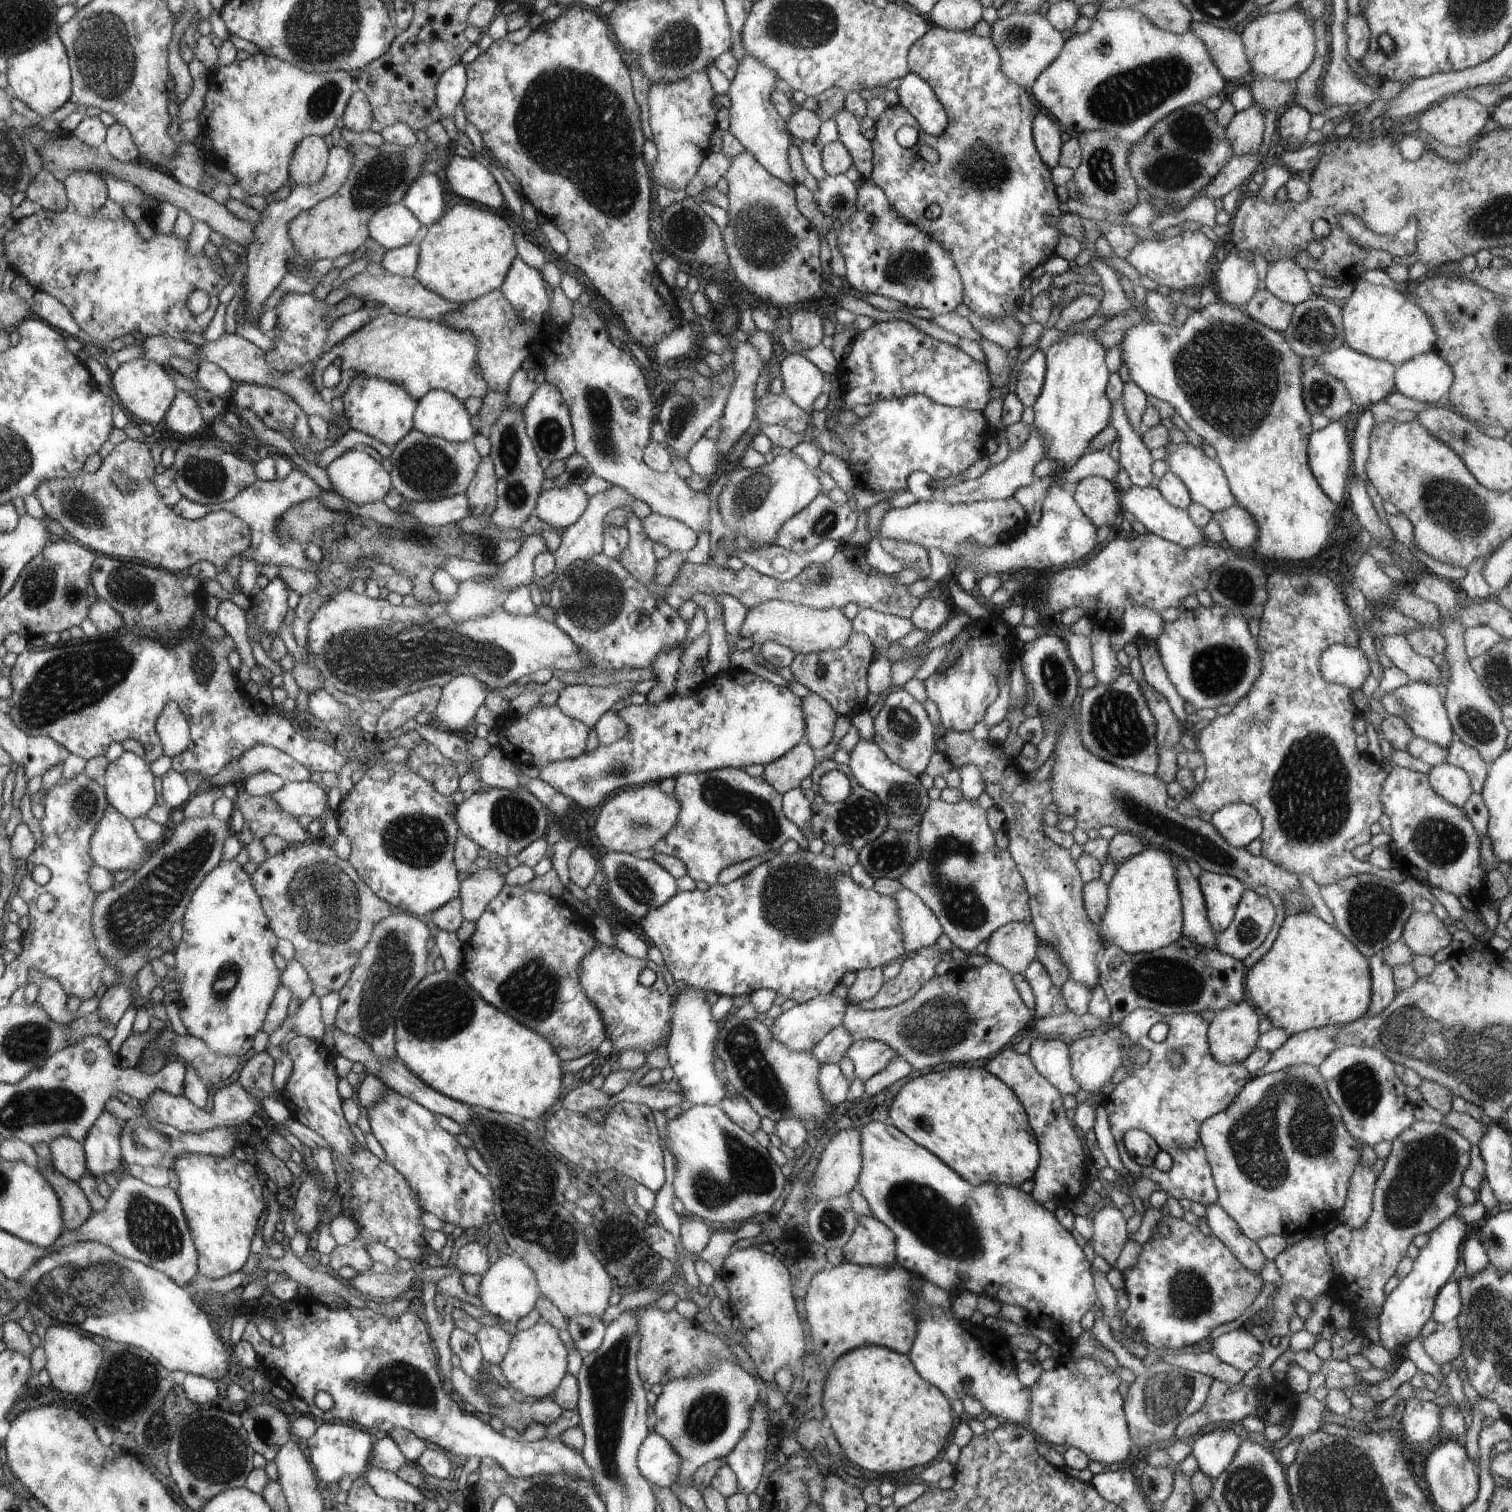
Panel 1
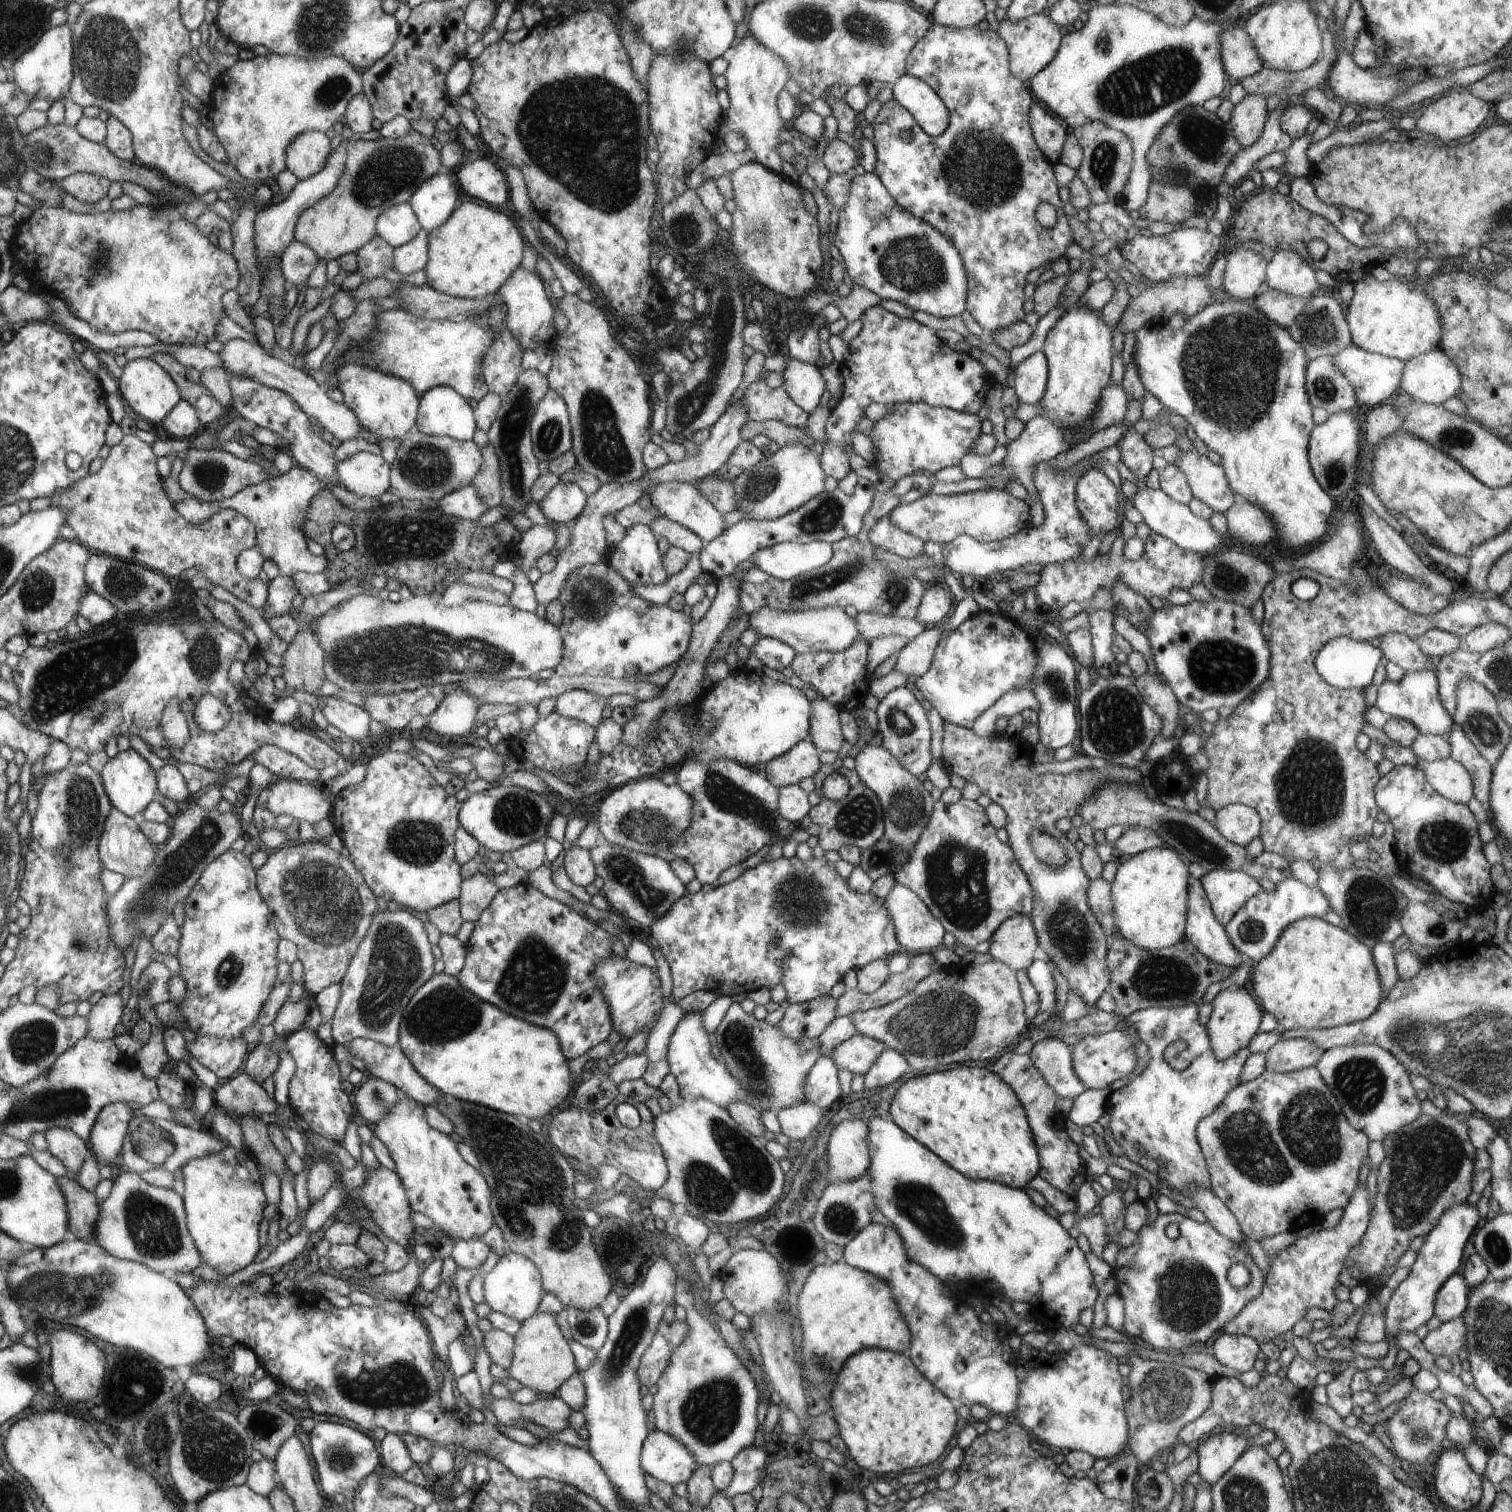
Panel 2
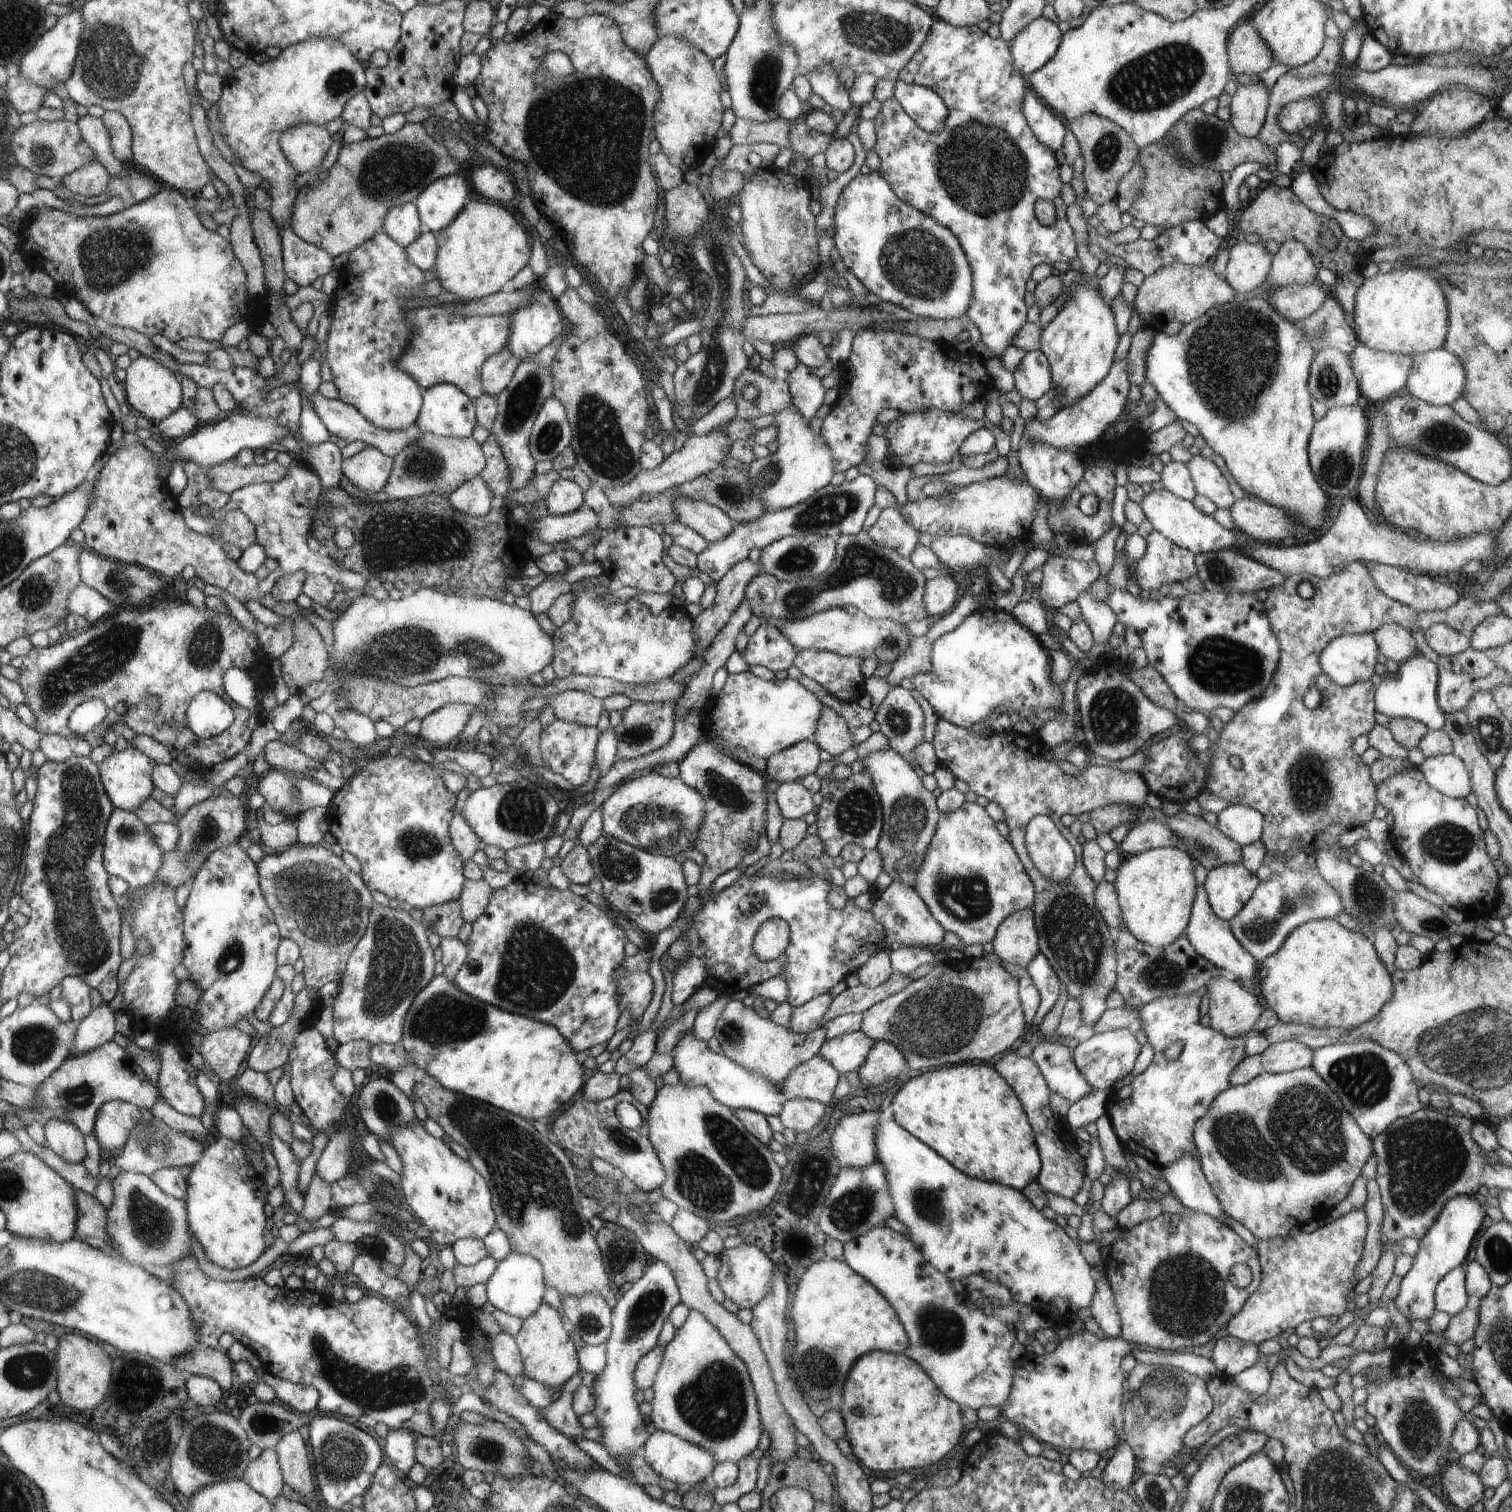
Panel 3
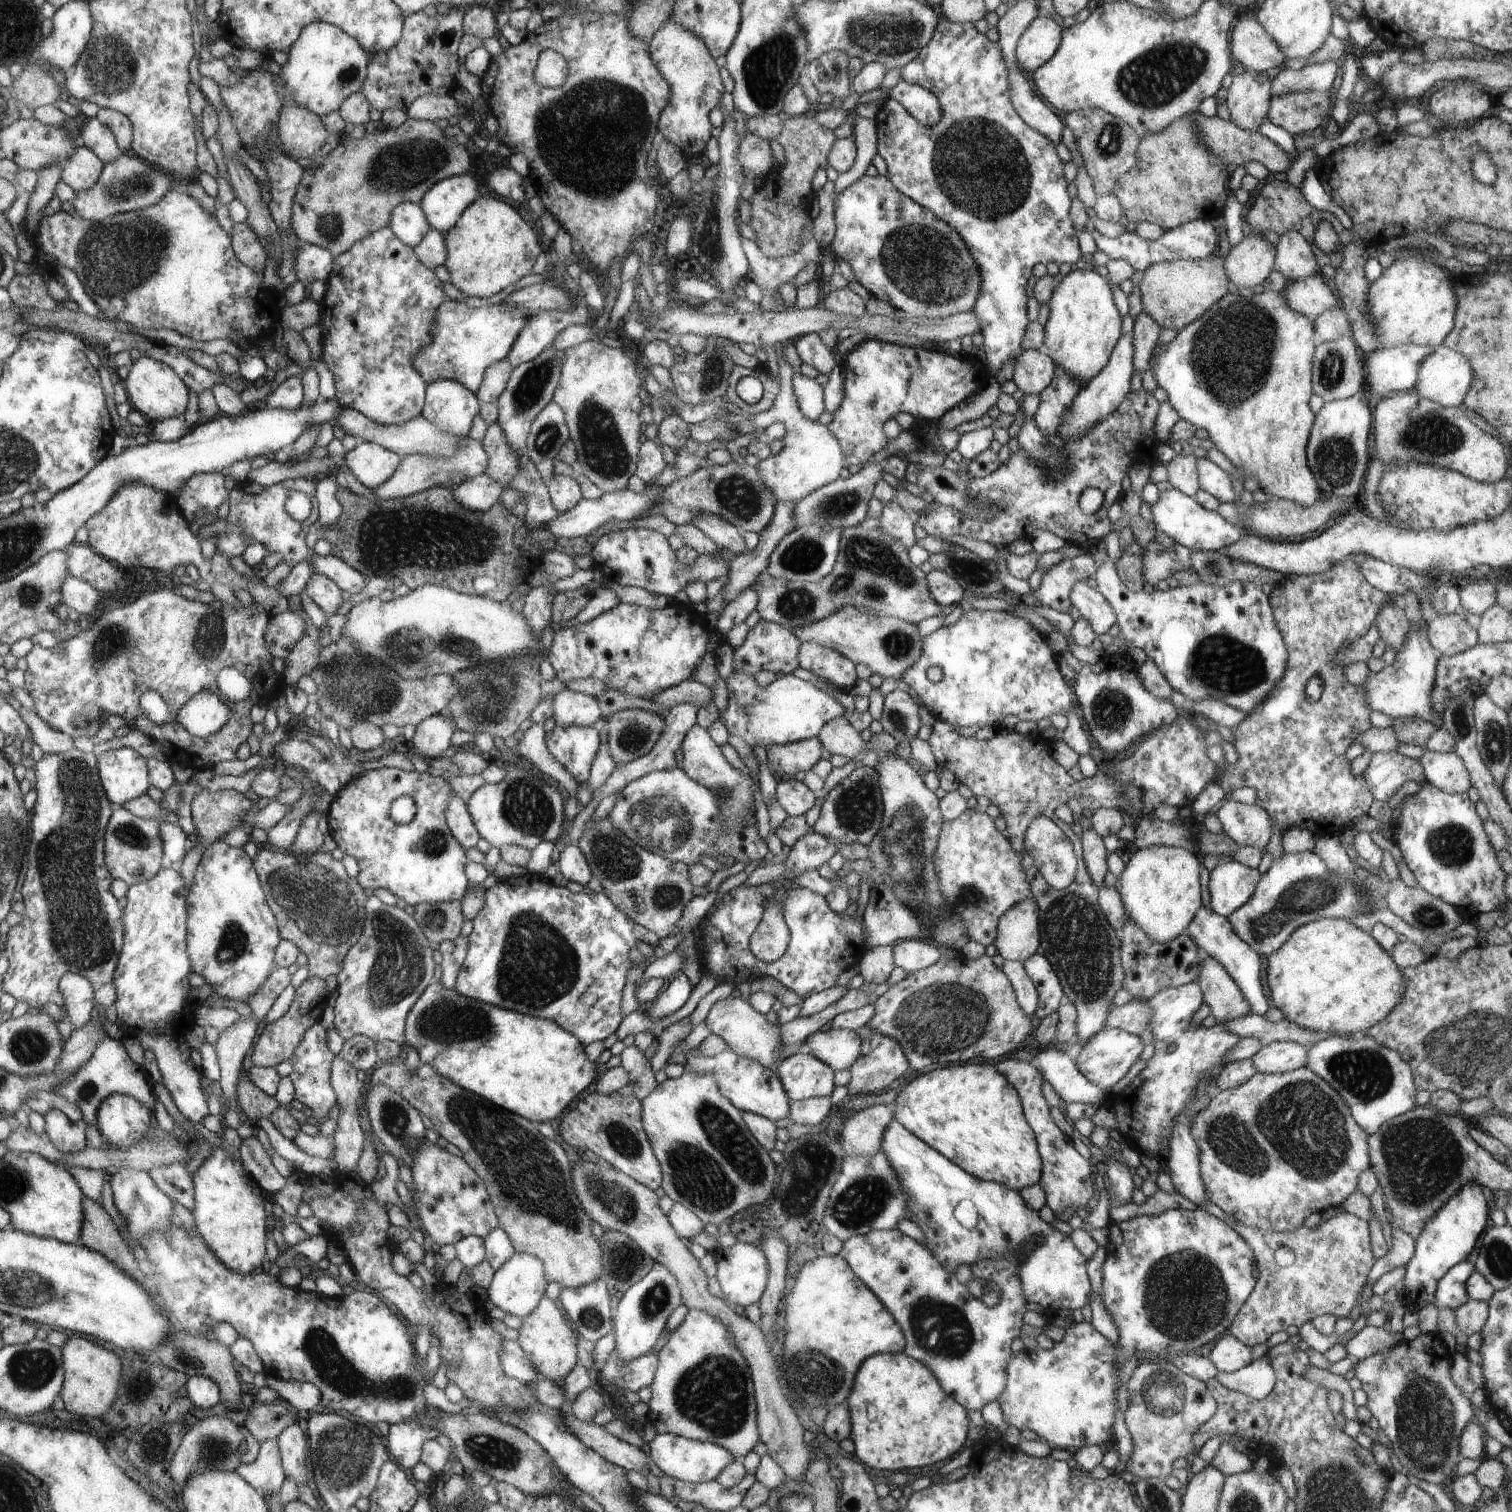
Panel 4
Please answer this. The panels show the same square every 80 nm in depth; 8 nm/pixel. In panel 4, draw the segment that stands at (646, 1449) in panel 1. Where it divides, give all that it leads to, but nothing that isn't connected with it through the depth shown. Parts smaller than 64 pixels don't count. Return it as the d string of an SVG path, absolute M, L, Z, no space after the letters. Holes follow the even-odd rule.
M660 1433L648 1443L647 1453L650 1463L672 1479L688 1483L704 1483L716 1479L726 1466L735 1461L735 1455L724 1446L710 1442L701 1442L680 1437L671 1433Z

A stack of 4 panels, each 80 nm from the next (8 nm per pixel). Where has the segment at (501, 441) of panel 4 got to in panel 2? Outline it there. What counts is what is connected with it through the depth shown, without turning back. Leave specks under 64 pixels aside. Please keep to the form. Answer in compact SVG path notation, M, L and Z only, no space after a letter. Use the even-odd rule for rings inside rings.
M492 444L484 446L483 463L484 466L471 486L478 488L478 492L482 494L482 499L489 509L501 504L503 494L502 468L500 468L500 460Z

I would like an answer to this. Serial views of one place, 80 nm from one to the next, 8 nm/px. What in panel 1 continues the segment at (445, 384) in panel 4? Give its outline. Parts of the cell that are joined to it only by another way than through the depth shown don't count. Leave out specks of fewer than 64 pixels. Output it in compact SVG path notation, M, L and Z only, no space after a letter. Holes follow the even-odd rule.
M433 390L418 401L414 428L431 437L461 443L473 438L472 417L458 397L443 390Z

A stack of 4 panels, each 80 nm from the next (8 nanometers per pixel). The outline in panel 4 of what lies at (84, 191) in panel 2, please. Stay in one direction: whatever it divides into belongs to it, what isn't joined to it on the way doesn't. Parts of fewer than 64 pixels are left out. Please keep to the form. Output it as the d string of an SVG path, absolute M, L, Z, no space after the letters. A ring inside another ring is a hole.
M80 144L63 166L61 180L75 192L88 190L99 182L105 165L90 147Z

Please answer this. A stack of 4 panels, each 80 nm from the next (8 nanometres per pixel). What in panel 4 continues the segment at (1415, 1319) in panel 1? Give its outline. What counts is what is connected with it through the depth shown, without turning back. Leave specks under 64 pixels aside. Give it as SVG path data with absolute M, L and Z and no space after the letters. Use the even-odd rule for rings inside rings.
M1466 1182L1442 1206L1436 1214L1428 1220L1422 1234L1415 1239L1416 1251L1406 1265L1406 1275L1403 1285L1406 1288L1405 1304L1409 1313L1420 1310L1422 1306L1434 1301L1438 1282L1456 1265L1467 1260L1478 1242L1484 1228L1490 1224L1489 1206L1483 1192L1484 1186L1478 1182Z

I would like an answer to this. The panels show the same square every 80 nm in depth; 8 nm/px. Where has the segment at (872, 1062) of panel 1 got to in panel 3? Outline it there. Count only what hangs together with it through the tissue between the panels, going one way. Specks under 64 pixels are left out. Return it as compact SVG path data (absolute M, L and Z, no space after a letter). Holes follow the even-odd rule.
M857 1031L826 1040L820 1046L819 1055L826 1058L839 1075L858 1071L866 1062L868 1052L874 1046L874 1039Z

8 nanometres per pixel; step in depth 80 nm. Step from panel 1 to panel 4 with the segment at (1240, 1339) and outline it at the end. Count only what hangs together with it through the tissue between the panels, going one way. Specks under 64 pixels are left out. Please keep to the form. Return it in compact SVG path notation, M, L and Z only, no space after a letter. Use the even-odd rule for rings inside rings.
M1226 1334L1224 1338L1220 1338L1216 1342L1208 1359L1219 1372L1228 1373L1238 1371L1251 1364L1254 1361L1254 1354L1252 1354L1252 1347L1246 1346Z

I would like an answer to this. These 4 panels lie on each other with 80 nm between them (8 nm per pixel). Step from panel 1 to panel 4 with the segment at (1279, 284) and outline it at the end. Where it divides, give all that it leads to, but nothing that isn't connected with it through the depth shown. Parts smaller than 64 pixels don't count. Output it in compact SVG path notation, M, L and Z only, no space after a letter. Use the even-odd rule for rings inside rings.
M1286 230L1276 245L1273 270L1286 276L1288 283L1304 280L1319 272L1312 246L1296 230Z

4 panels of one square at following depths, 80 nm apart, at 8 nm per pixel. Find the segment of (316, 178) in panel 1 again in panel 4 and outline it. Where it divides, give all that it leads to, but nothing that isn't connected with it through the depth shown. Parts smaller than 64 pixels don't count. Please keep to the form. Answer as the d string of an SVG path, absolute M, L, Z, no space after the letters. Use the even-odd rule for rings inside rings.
M288 102L278 120L285 156L294 160L318 154L329 135L320 116L296 102Z

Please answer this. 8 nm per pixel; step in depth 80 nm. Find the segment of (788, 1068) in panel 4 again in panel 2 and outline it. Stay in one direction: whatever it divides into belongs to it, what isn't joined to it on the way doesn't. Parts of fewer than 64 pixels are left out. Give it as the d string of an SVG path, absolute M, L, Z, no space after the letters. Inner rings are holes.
M821 1055L807 1077L807 1101L824 1110L830 1108L834 1102L844 1104L845 1098L840 1089L838 1070L838 1066L830 1057Z

